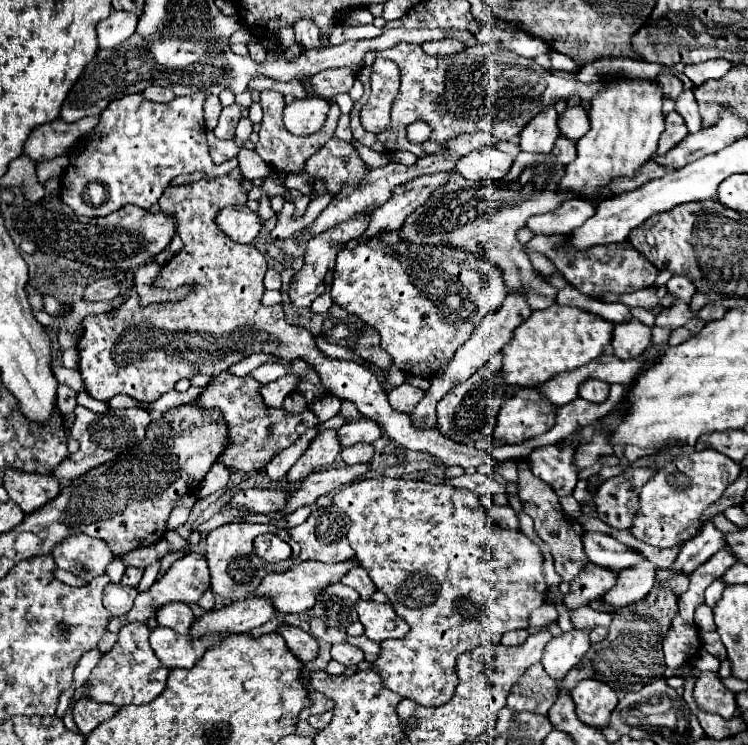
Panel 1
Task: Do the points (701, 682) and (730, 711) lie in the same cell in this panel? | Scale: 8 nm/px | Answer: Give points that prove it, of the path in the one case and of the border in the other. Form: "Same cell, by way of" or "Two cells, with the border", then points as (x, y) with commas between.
Same cell, by way of (717, 696)

